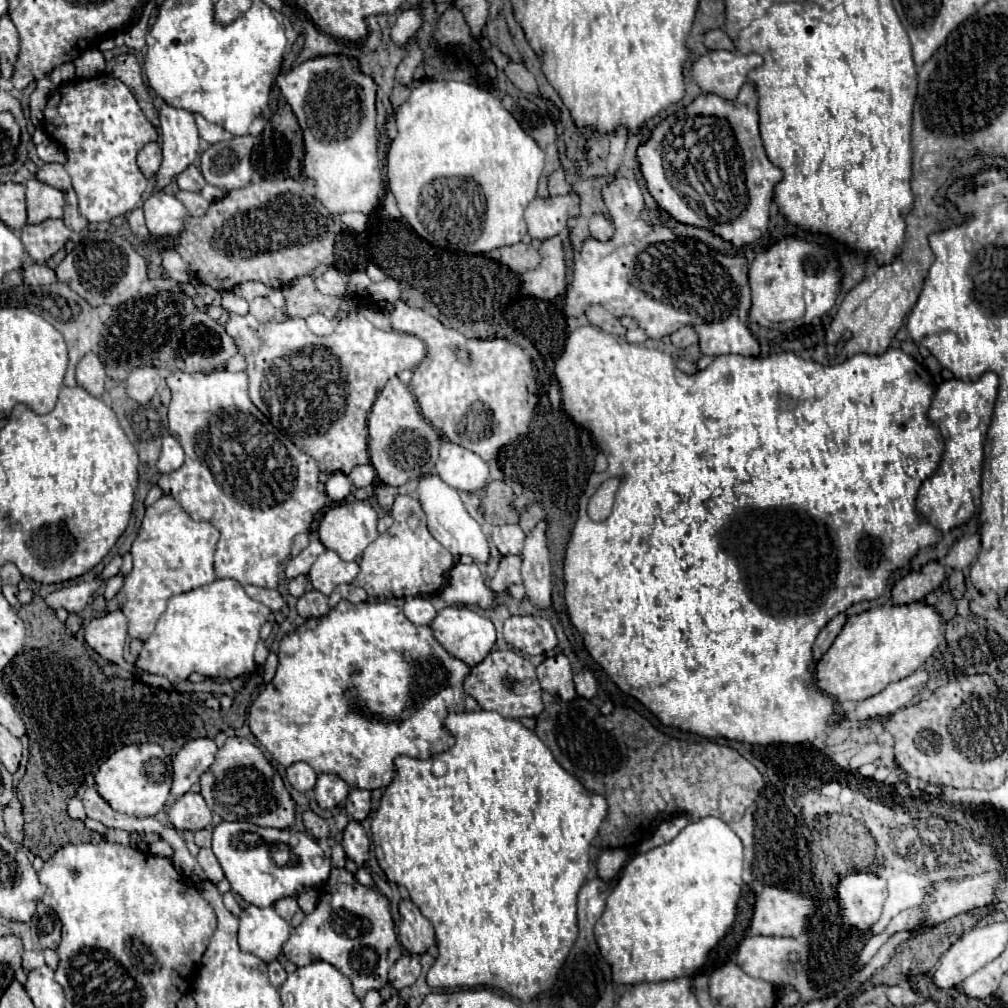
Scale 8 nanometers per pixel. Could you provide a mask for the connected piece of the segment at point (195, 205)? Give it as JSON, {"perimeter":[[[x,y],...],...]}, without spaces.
{"perimeter":[[[177,192],[175,196],[187,206],[189,216],[203,216],[203,214],[209,210],[209,206],[211,206],[211,204],[209,204],[201,194],[197,194],[197,192]]]}

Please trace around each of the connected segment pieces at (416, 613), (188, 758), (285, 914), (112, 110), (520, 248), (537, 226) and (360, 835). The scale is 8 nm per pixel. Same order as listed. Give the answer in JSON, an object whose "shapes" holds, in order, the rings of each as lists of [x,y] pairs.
{"shapes":[[[[407,598],[403,604],[403,612],[407,616],[409,622],[413,624],[431,624],[431,620],[435,618],[435,608],[427,598]]],[[[209,738],[191,740],[177,752],[177,756],[173,758],[173,784],[171,784],[171,796],[175,800],[187,794],[191,786],[197,784],[205,772],[209,772],[215,754],[217,746]]],[[[287,896],[287,898],[281,898],[281,900],[275,902],[275,910],[277,910],[277,914],[279,914],[281,918],[291,920],[291,916],[299,910],[299,906],[297,906],[297,900],[295,900],[295,898]]],[[[101,74],[91,80],[61,84],[47,102],[43,128],[63,146],[67,154],[65,168],[79,198],[79,212],[91,224],[125,216],[143,204],[149,180],[137,168],[137,152],[157,140],[157,130],[121,80]]],[[[513,244],[513,246],[505,246],[505,248],[497,248],[491,252],[491,258],[499,260],[501,264],[509,266],[513,272],[521,274],[527,272],[529,268],[537,268],[537,264],[541,264],[541,254],[535,246],[531,244]]],[[[577,194],[535,198],[525,210],[525,220],[529,226],[529,236],[533,240],[549,240],[557,234],[567,232],[571,210],[579,208],[581,198]]],[[[351,820],[343,832],[343,848],[349,860],[353,860],[357,866],[363,866],[369,860],[369,838],[363,830],[363,826],[355,820]]]]}

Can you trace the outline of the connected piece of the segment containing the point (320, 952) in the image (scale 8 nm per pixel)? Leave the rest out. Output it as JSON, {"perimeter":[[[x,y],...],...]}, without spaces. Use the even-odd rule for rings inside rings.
{"perimeter":[[[333,868],[317,908],[293,928],[289,940],[283,944],[283,954],[298,968],[317,960],[333,964],[351,978],[353,992],[363,1000],[369,990],[387,984],[387,972],[401,958],[403,950],[395,936],[389,898],[377,888],[359,884],[349,870]]]}

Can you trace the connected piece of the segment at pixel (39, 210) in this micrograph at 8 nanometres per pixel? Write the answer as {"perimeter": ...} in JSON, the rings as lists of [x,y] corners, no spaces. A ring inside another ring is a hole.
{"perimeter":[[[35,178],[27,182],[27,220],[39,224],[49,218],[63,218],[65,194]]]}

